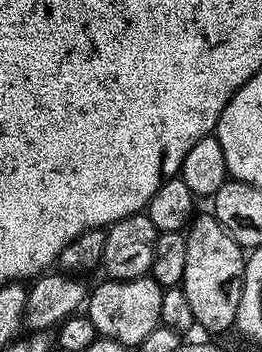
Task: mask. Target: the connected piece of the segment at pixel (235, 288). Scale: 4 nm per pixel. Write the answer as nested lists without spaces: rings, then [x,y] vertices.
[[[200,213],[192,221],[187,238],[187,260],[182,288],[193,308],[196,323],[207,330],[227,330],[236,325],[239,301],[243,295],[245,250],[210,213]]]

